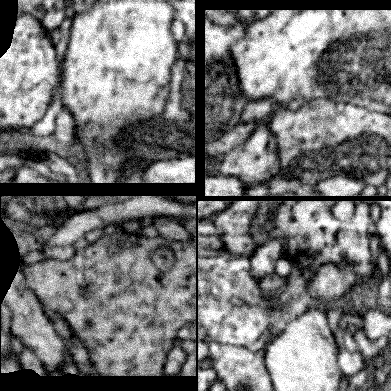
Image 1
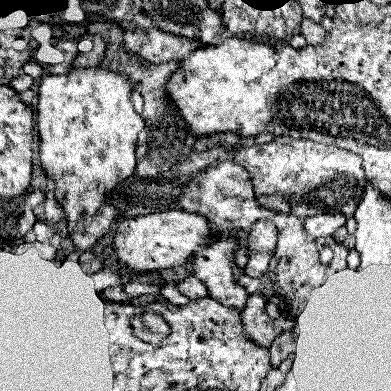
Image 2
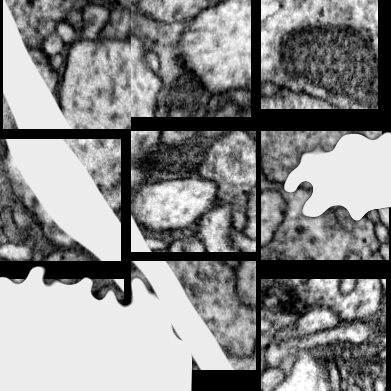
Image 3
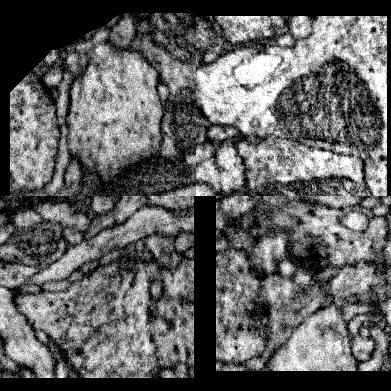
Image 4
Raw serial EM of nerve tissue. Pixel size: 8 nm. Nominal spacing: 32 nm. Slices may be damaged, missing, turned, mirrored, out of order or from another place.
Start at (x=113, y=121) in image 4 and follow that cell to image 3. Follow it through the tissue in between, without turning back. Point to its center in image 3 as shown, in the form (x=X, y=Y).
(x=114, y=110)

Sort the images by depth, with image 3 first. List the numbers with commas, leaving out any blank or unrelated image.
3, 2, 1, 4

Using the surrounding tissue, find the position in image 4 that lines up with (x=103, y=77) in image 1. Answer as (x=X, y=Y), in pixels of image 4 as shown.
(x=103, y=131)

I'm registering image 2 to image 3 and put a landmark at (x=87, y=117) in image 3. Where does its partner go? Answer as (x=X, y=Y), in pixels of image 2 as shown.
(x=64, y=145)

